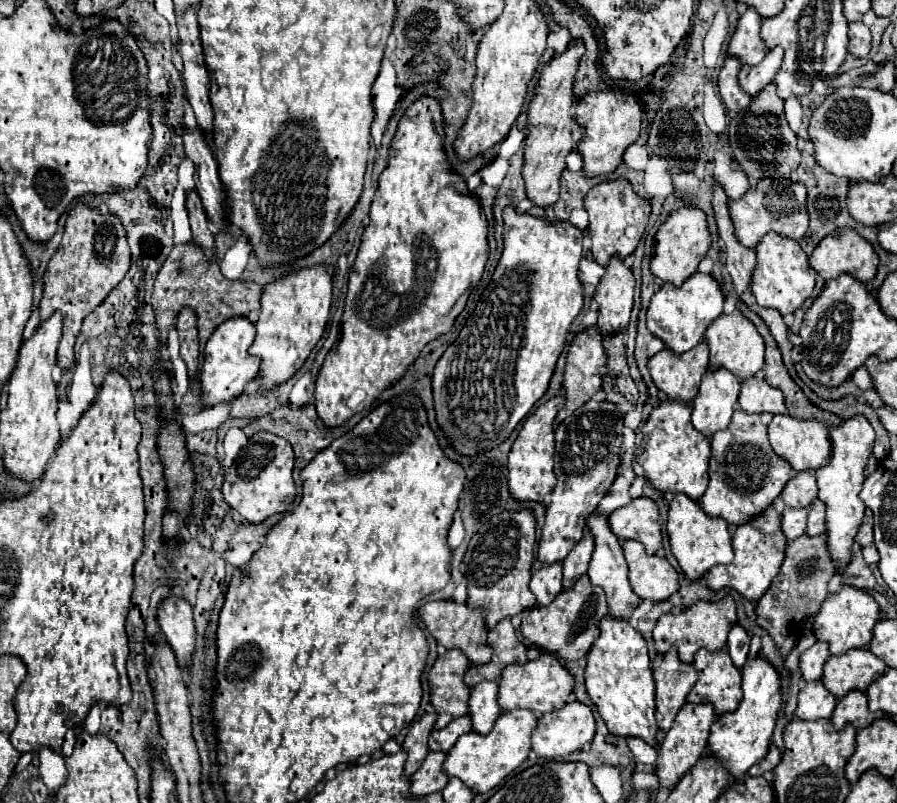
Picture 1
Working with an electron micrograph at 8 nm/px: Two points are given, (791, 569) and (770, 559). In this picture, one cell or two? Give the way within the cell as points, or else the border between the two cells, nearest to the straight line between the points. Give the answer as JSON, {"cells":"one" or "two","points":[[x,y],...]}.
{"cells":"two","points":[[756,604],[765,596],[773,579],[777,577],[785,558],[785,549],[788,542]]}

